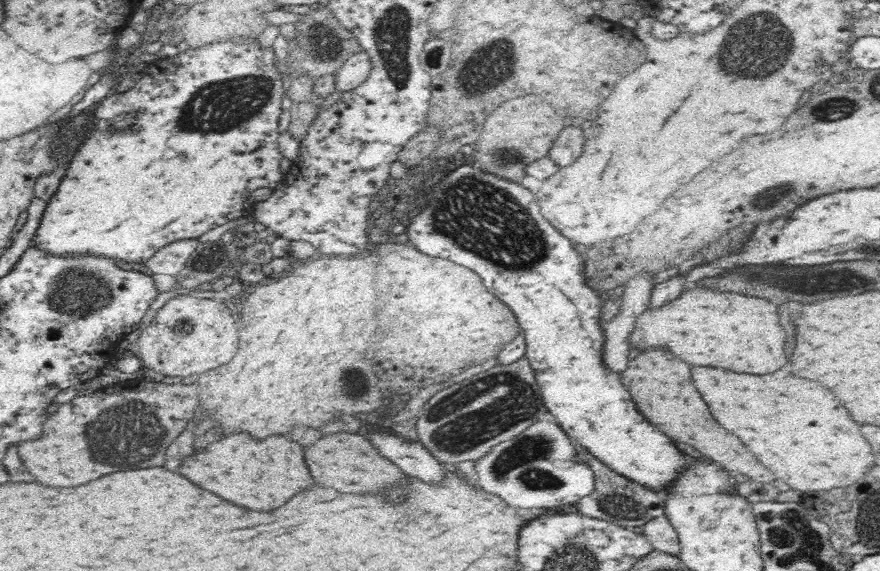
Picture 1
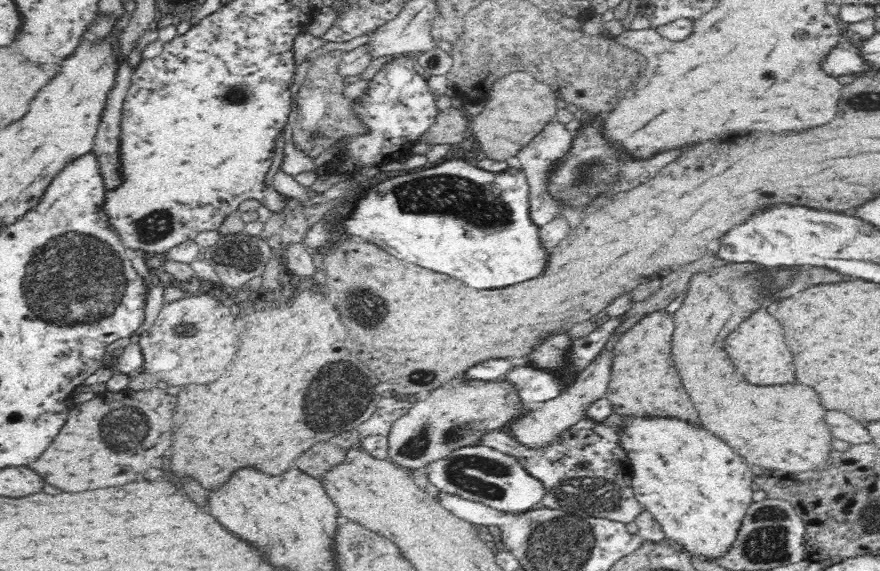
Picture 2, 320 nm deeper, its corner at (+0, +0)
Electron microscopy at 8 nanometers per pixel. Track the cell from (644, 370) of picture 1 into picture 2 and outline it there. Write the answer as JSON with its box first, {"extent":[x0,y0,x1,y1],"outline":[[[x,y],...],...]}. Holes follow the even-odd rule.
{"extent":[605,310,702,428],"outline":[[[665,310],[652,312],[640,322],[629,325],[614,344],[616,357],[612,362],[612,384],[605,396],[612,405],[616,404],[614,412],[622,414],[622,417],[676,418],[702,428],[700,416],[672,362],[670,350],[674,328],[674,318],[668,316]]]}

